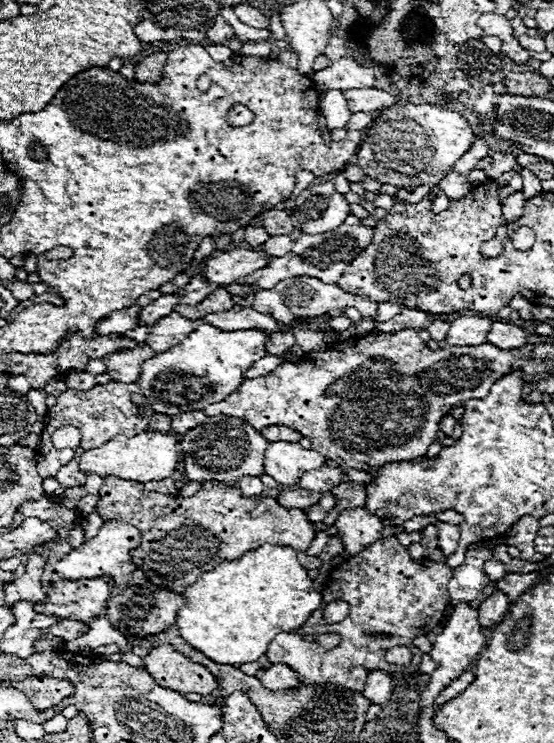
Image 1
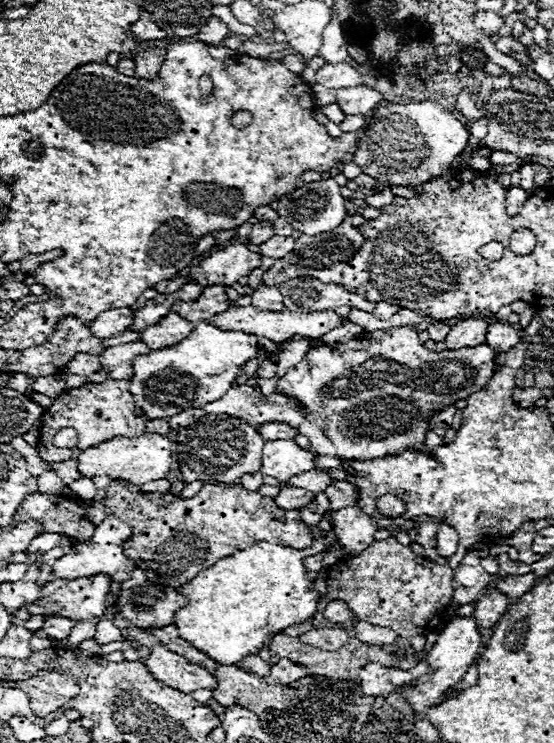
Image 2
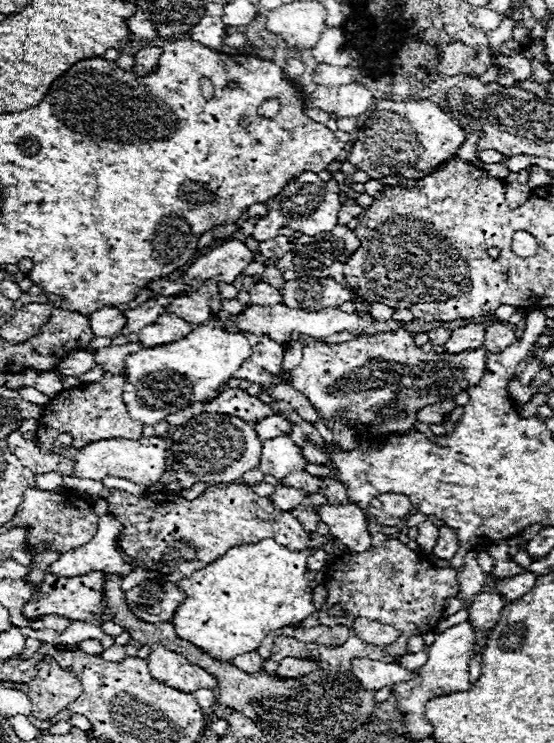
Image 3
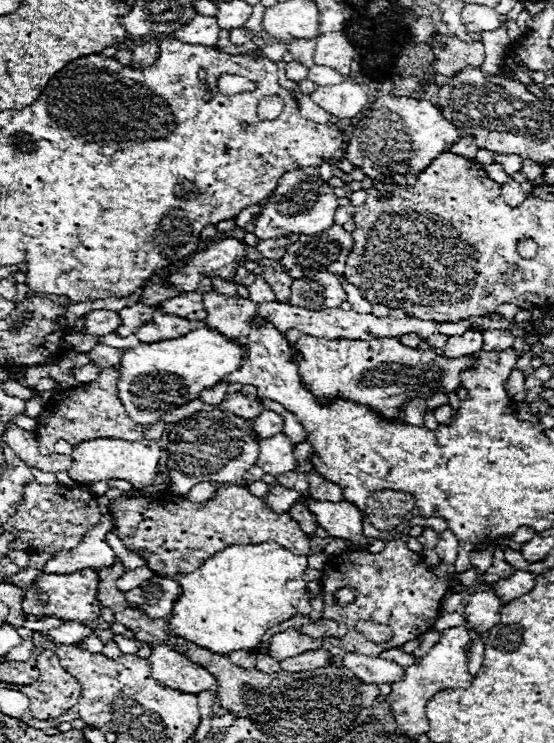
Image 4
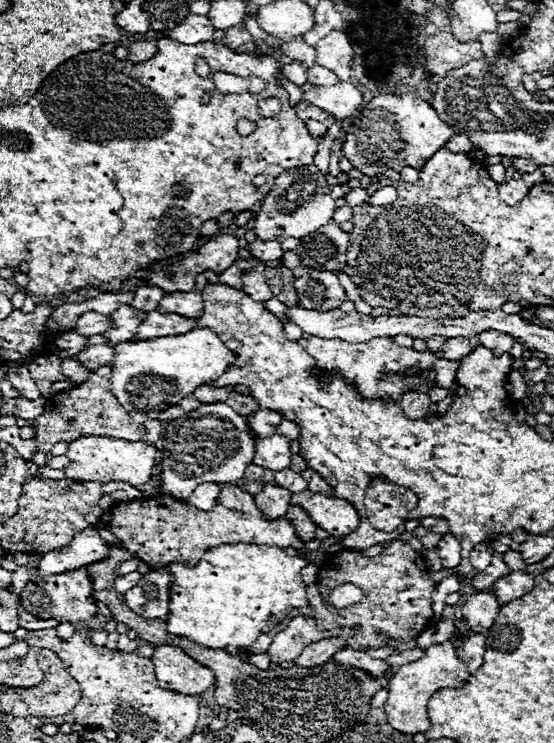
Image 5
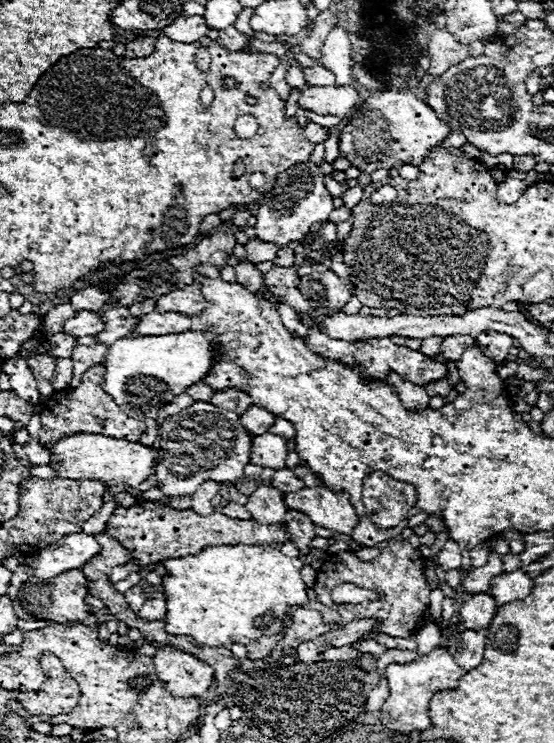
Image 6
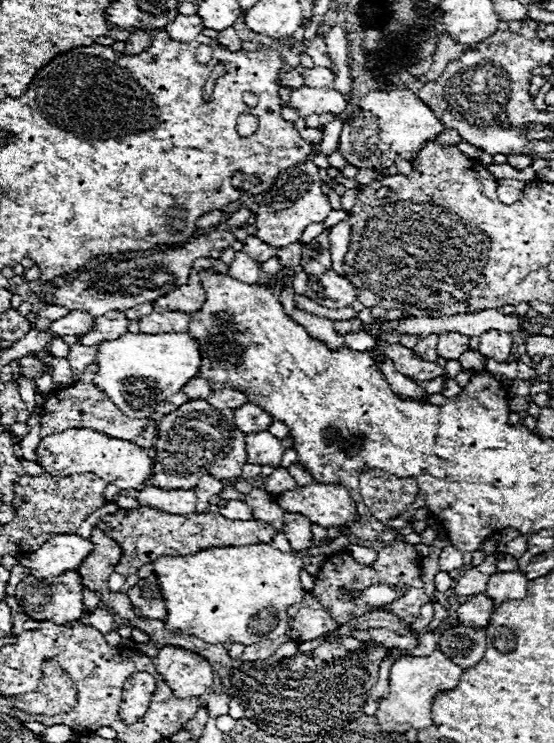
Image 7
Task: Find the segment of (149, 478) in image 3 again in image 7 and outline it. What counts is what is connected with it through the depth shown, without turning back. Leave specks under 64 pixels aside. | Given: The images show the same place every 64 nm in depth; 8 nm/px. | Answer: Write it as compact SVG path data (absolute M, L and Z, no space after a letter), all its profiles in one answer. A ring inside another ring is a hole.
M66 430L62 434L46 436L38 450L38 464L46 468L52 476L74 476L74 474L96 474L106 480L106 484L114 484L120 490L140 490L142 482L152 476L154 460L146 454L144 448L132 444L128 440L110 438L102 432L92 430Z

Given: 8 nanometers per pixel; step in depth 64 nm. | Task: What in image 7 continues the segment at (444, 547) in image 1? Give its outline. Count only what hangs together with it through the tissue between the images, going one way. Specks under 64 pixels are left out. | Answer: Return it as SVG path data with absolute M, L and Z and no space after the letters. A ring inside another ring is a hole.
M446 546L442 552L440 552L440 570L442 572L450 572L450 570L456 570L462 566L462 552L456 550L454 546Z

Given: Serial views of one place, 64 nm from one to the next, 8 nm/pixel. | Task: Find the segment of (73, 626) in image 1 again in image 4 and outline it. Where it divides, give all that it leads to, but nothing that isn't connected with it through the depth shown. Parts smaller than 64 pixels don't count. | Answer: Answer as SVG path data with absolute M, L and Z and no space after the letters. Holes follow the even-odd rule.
M26 616L26 628L30 628L30 630L34 630L34 632L44 632L44 630L50 630L50 628L60 628L62 624L66 624L66 622L62 622L62 620L56 620L56 618L34 618L34 616Z

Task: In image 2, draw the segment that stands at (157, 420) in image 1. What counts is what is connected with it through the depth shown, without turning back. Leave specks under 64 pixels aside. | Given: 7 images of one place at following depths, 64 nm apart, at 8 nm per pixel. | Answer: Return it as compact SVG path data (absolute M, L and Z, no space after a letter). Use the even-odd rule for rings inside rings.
M158 418L158 420L150 420L150 422L146 424L146 432L158 432L158 434L168 434L168 432L170 432L168 420L166 420L166 418Z

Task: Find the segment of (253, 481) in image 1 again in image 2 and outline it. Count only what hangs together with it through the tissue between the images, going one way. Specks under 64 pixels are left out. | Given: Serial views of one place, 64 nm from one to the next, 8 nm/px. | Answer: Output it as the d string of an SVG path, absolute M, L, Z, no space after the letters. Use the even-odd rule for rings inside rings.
M254 472L254 474L246 474L240 478L240 484L248 490L248 492L258 492L262 488L262 474Z

